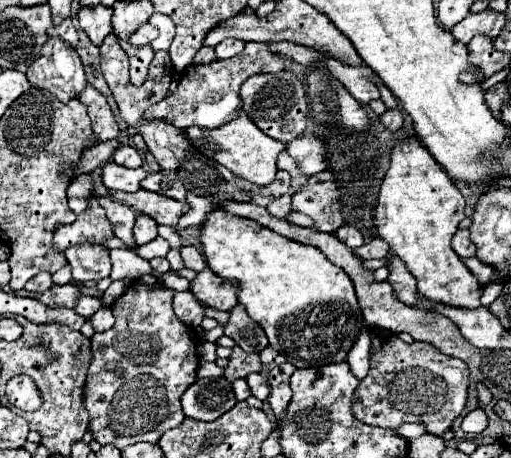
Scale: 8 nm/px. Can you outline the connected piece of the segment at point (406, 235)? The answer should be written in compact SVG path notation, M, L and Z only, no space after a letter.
M407 136L397 140L391 150L389 170L381 182L375 208L373 222L377 234L389 242L391 252L399 256L417 278L417 290L421 296L449 306L477 308L481 286L451 248L451 238L463 218L465 198L419 138Z

